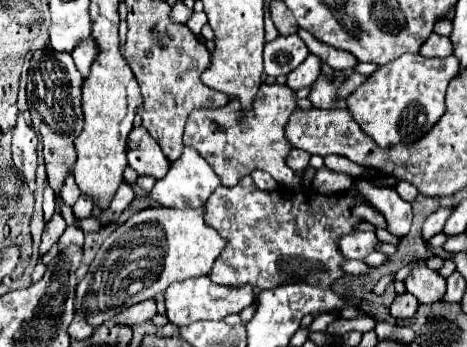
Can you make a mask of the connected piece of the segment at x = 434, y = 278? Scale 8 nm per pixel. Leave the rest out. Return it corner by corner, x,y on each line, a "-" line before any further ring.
415,265
403,283
419,303
437,303
445,293
445,279
427,265

